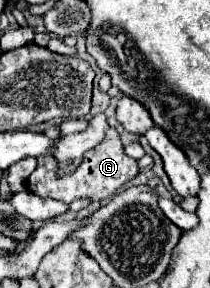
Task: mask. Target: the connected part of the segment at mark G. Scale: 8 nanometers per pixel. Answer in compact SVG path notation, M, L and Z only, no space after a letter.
M108 129L106 139L88 151L88 155L84 155L80 167L76 167L76 171L72 175L56 175L56 159L52 159L50 155L46 157L38 157L38 167L34 169L32 177L28 177L26 187L28 191L40 195L40 197L50 197L50 199L90 199L94 203L102 203L108 201L118 189L122 189L130 179L134 179L138 175L138 161L128 157L124 153L124 145L118 137L118 133L114 129Z

